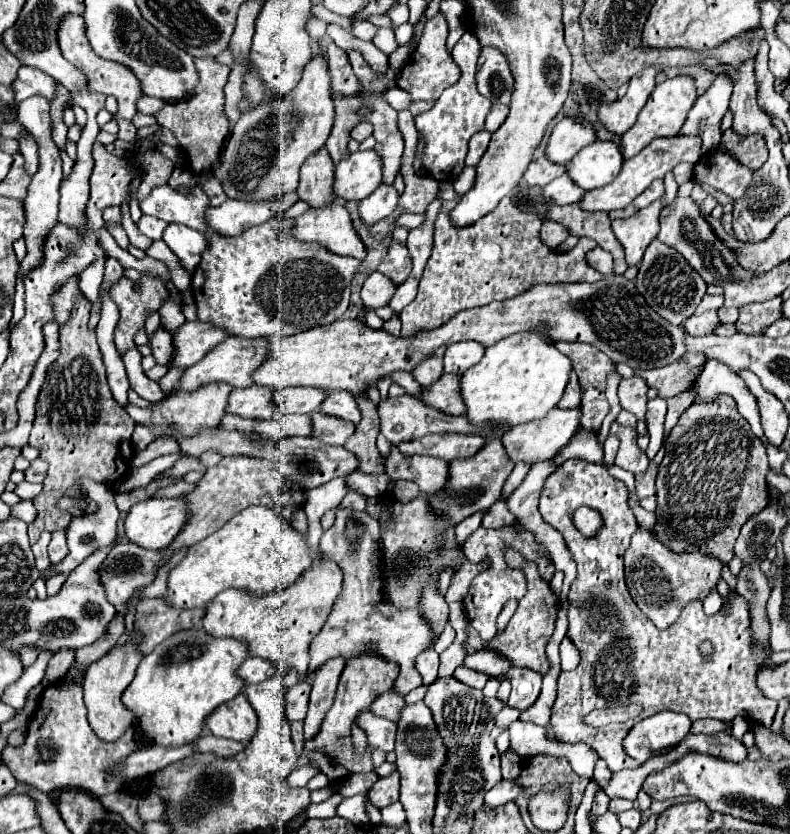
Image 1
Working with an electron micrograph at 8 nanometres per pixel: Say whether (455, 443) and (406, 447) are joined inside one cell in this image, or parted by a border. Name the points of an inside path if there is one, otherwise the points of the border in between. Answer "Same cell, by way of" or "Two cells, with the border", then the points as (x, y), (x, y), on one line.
Same cell, by way of (427, 450)

